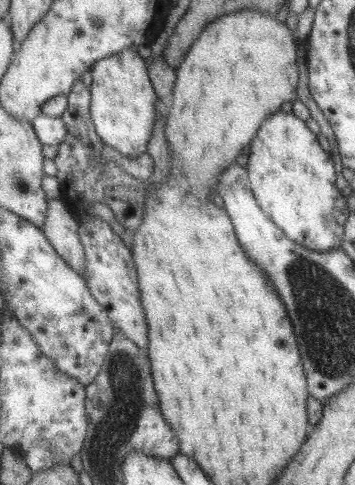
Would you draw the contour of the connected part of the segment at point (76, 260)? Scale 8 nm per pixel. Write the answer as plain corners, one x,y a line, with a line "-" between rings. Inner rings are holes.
48,198
46,216
41,231
56,254
82,278
85,271
83,244
78,236
77,218
60,198

